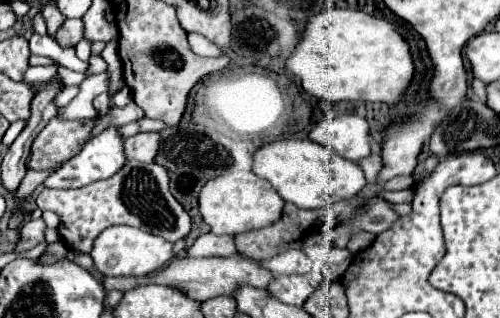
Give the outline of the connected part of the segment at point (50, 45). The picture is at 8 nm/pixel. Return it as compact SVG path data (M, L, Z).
M33 33L31 39L29 39L29 47L31 47L31 53L35 55L47 55L47 57L53 57L55 61L63 61L65 57L65 49L59 47L59 43L47 35L39 35L39 33Z

